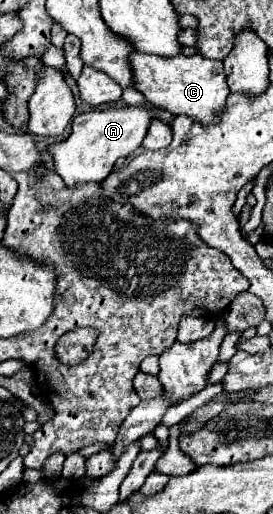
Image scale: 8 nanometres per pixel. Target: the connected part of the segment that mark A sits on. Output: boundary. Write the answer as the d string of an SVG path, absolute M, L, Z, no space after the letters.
M137 105L137 107L121 107L121 109L117 109L117 107L111 107L111 109L93 109L93 111L87 111L87 113L77 115L75 117L75 123L73 123L71 135L65 141L53 143L49 147L49 153L55 159L57 173L63 177L63 181L65 181L67 187L75 187L77 183L91 183L91 181L93 183L101 183L101 181L105 181L107 175L113 171L115 161L119 157L131 155L141 145L143 137L147 135L147 129L149 129L151 121L155 121L155 119L159 119L163 123L171 123L175 119L175 115L171 111L167 111L163 107L155 107L155 105L151 105L151 107Z

